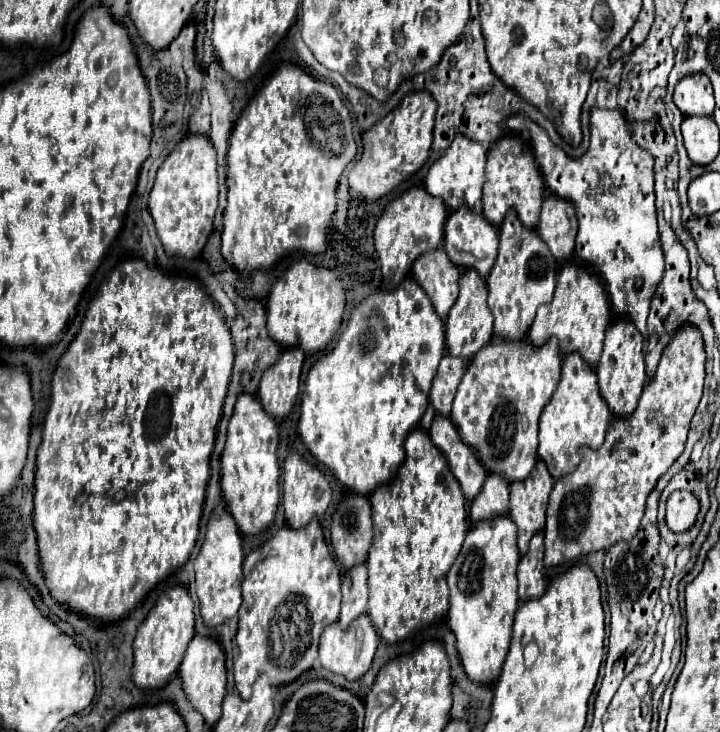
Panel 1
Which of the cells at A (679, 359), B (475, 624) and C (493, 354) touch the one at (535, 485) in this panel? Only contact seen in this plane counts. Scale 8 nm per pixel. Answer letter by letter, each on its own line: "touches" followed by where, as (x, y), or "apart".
A: touches (547, 506)
B: touches (516, 534)
C: touches (527, 475)

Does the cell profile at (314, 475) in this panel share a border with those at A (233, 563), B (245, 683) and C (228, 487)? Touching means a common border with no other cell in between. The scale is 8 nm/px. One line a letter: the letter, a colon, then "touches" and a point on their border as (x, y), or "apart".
A: apart
B: touches (304, 526)
C: touches (280, 485)

